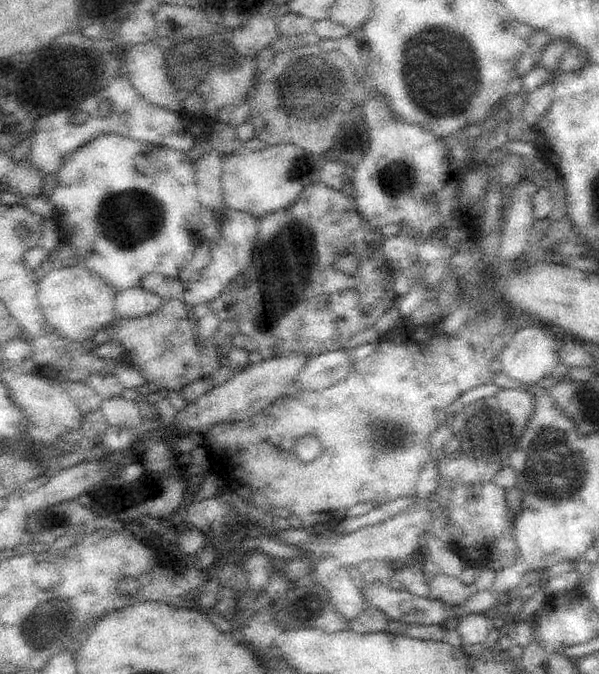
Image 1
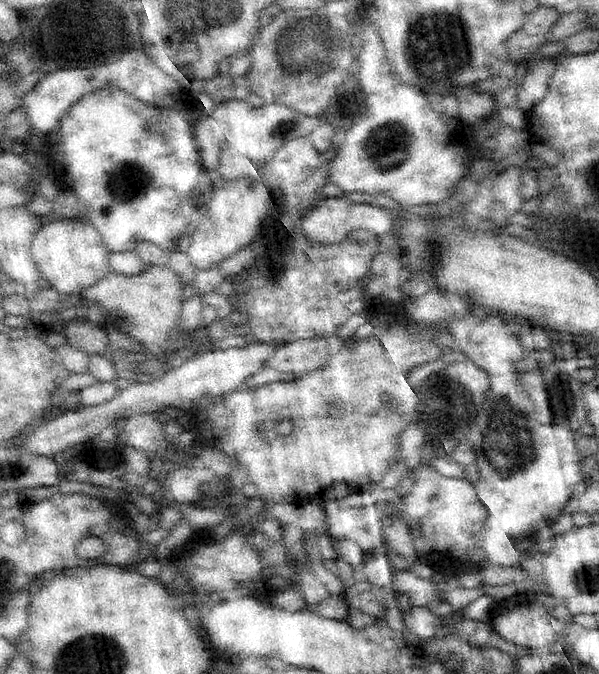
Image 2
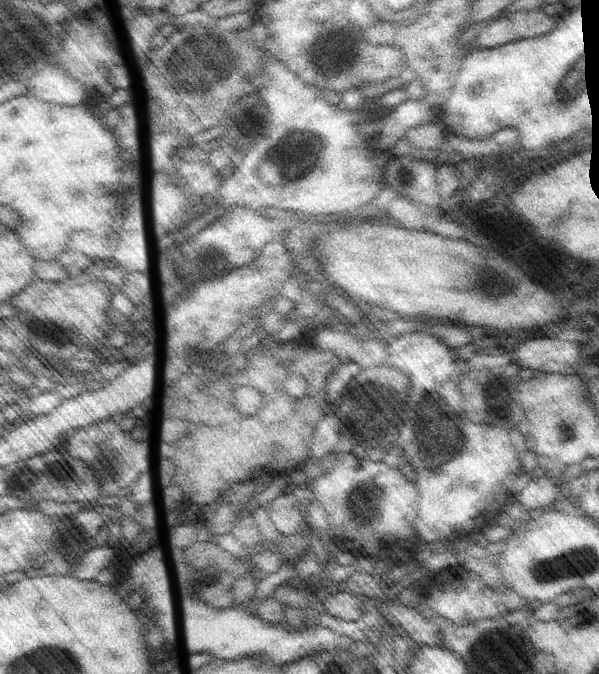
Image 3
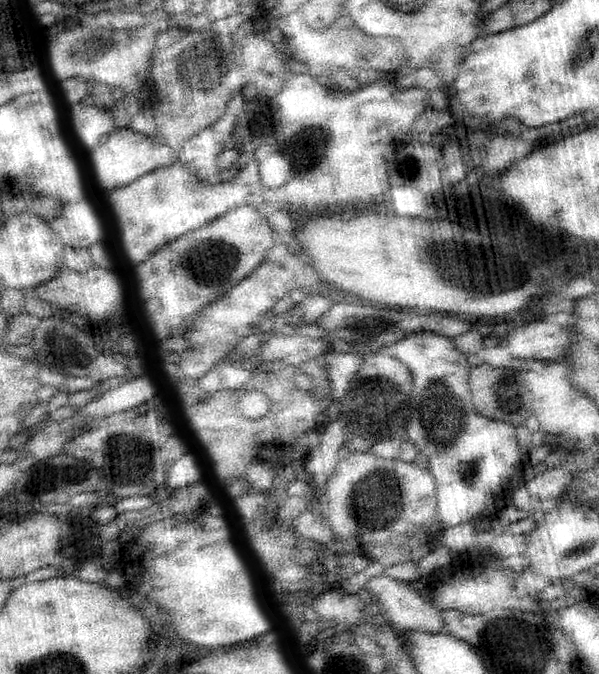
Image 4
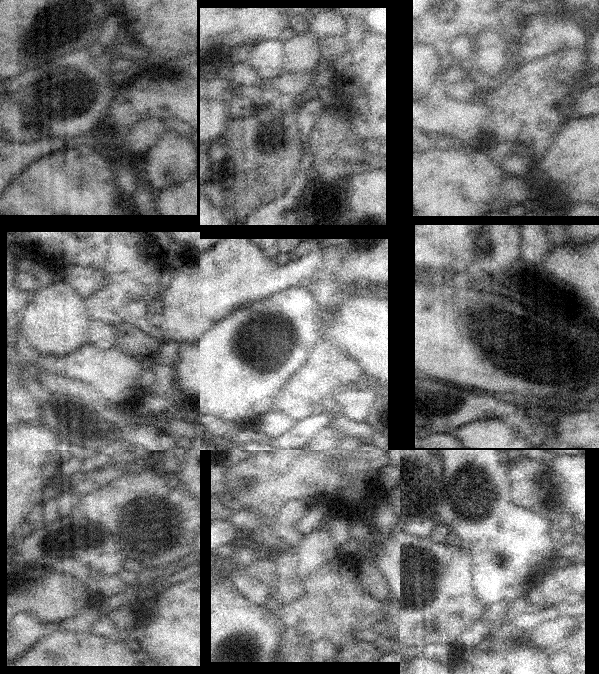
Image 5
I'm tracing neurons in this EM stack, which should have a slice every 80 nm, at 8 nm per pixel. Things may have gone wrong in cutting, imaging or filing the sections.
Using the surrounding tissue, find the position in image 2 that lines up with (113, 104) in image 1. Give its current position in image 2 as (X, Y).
(122, 66)

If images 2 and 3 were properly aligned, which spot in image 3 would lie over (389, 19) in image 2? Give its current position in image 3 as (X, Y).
(280, 30)

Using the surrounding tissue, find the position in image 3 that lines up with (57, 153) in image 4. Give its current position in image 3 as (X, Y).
(39, 158)

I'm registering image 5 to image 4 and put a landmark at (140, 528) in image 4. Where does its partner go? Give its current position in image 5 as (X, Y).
(159, 591)

